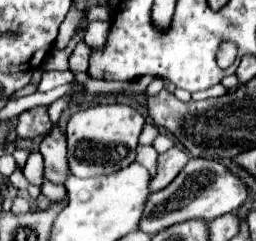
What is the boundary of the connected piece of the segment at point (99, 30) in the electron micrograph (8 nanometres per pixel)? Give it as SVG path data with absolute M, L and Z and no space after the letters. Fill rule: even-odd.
M90 22L86 28L86 44L92 50L102 50L108 40L110 28L112 28L110 22Z

